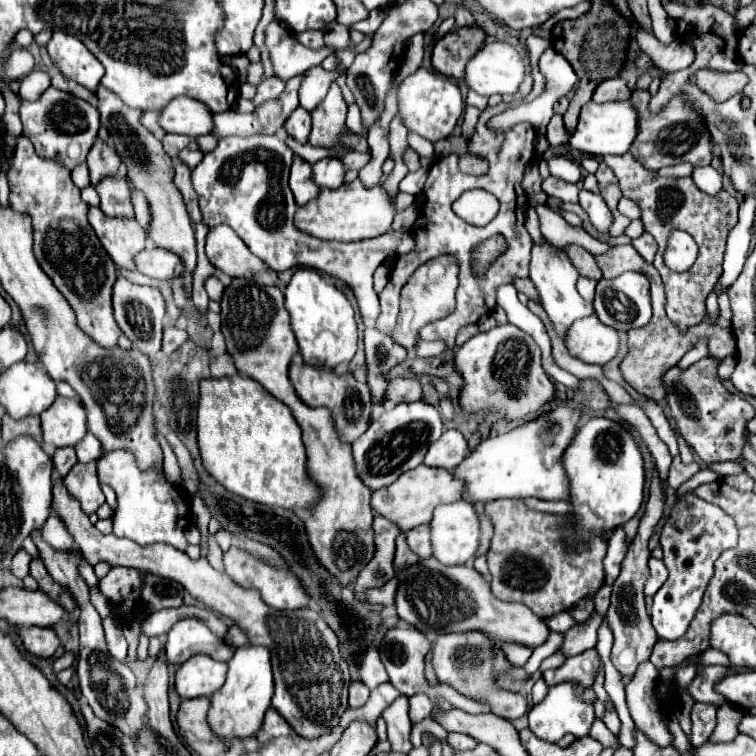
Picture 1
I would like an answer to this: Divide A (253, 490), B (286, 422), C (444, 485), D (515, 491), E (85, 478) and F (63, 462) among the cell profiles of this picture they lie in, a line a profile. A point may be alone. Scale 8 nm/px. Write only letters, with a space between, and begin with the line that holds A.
A B
C
D
E
F

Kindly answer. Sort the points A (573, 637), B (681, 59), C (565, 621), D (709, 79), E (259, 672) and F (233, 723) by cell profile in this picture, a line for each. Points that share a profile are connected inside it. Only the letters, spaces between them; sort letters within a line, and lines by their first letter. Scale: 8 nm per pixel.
A
B
C
D
E F

